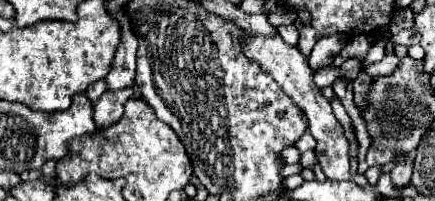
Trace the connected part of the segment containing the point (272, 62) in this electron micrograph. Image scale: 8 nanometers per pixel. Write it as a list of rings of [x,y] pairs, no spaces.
[[[248,35],[248,39],[242,41],[242,47],[244,47],[244,55],[248,59],[254,59],[262,67],[262,71],[272,75],[272,79],[282,87],[282,91],[306,113],[306,117],[310,121],[310,133],[318,143],[314,151],[316,151],[318,163],[320,163],[326,179],[330,179],[330,181],[350,179],[350,161],[348,161],[348,145],[350,143],[344,137],[344,131],[332,113],[330,101],[316,87],[314,77],[312,77],[314,73],[308,67],[306,57],[296,47],[286,45],[280,35],[272,35],[272,37]]]

